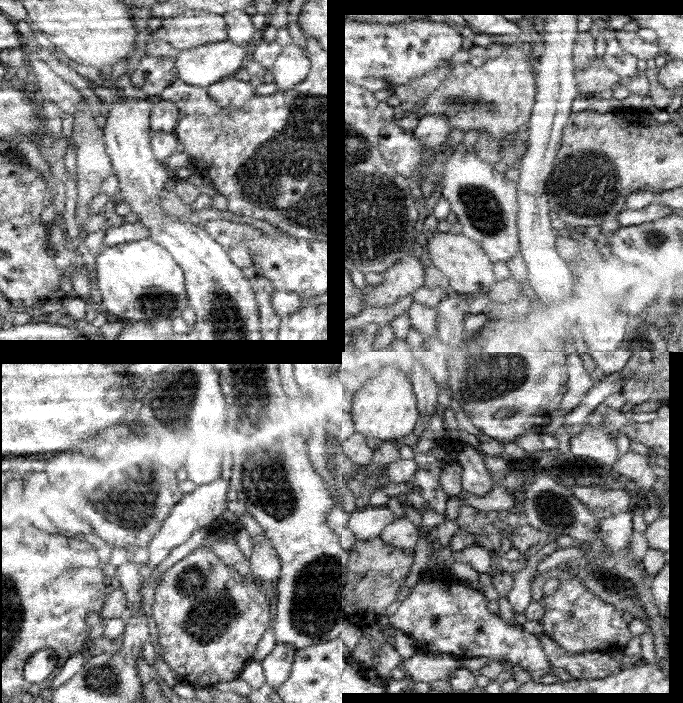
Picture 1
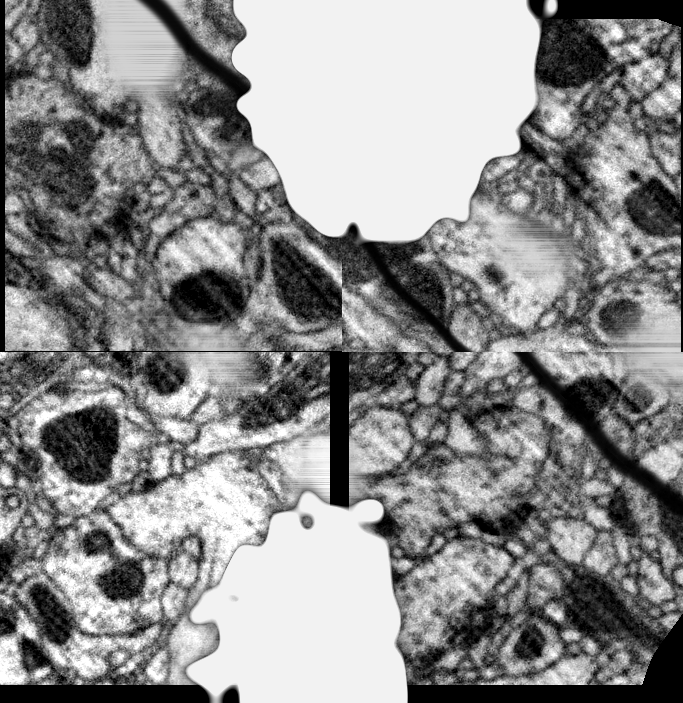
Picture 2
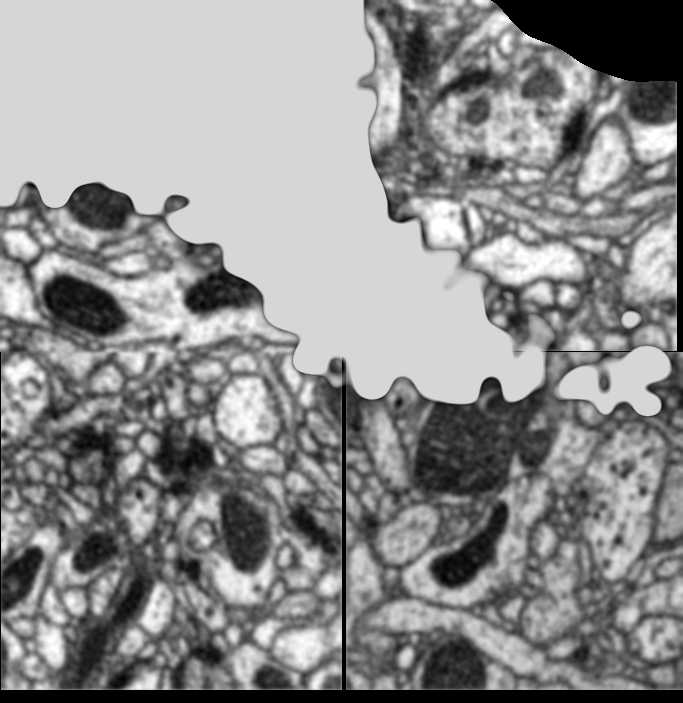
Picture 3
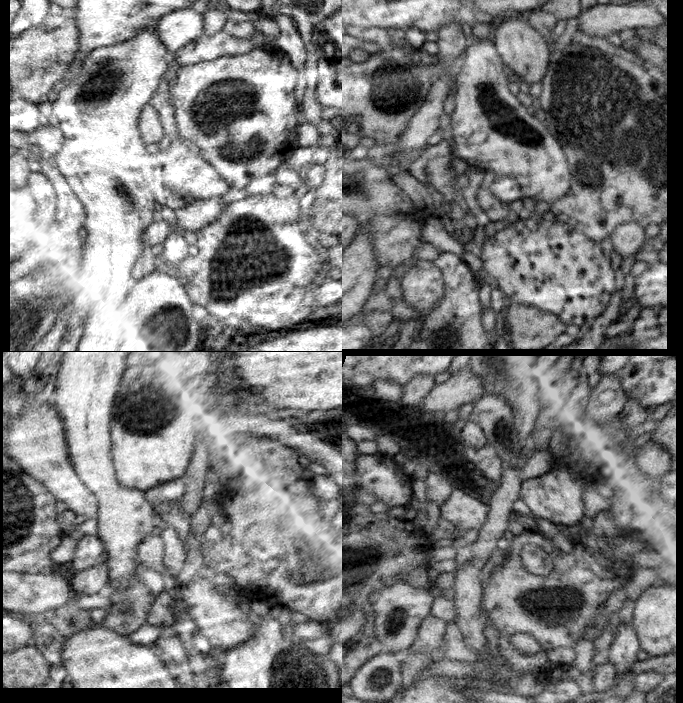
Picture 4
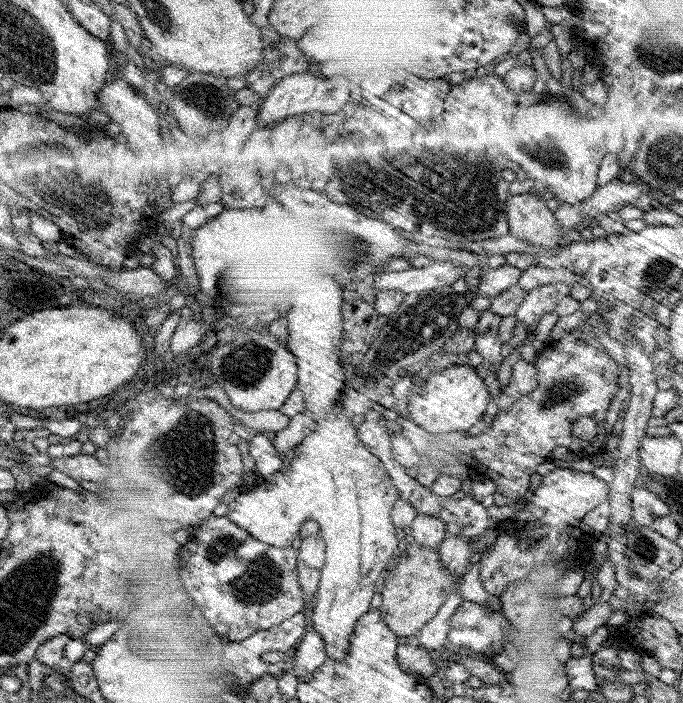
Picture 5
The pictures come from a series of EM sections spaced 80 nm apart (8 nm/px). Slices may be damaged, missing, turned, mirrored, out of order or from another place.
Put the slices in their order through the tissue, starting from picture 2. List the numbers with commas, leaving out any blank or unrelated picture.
2, 5, 4, 3, 1

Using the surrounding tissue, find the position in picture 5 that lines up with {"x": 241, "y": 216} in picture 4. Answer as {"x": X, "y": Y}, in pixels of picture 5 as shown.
{"x": 201, "y": 491}

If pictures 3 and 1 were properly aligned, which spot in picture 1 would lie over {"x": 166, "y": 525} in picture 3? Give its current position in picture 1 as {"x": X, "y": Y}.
{"x": 514, "y": 452}

